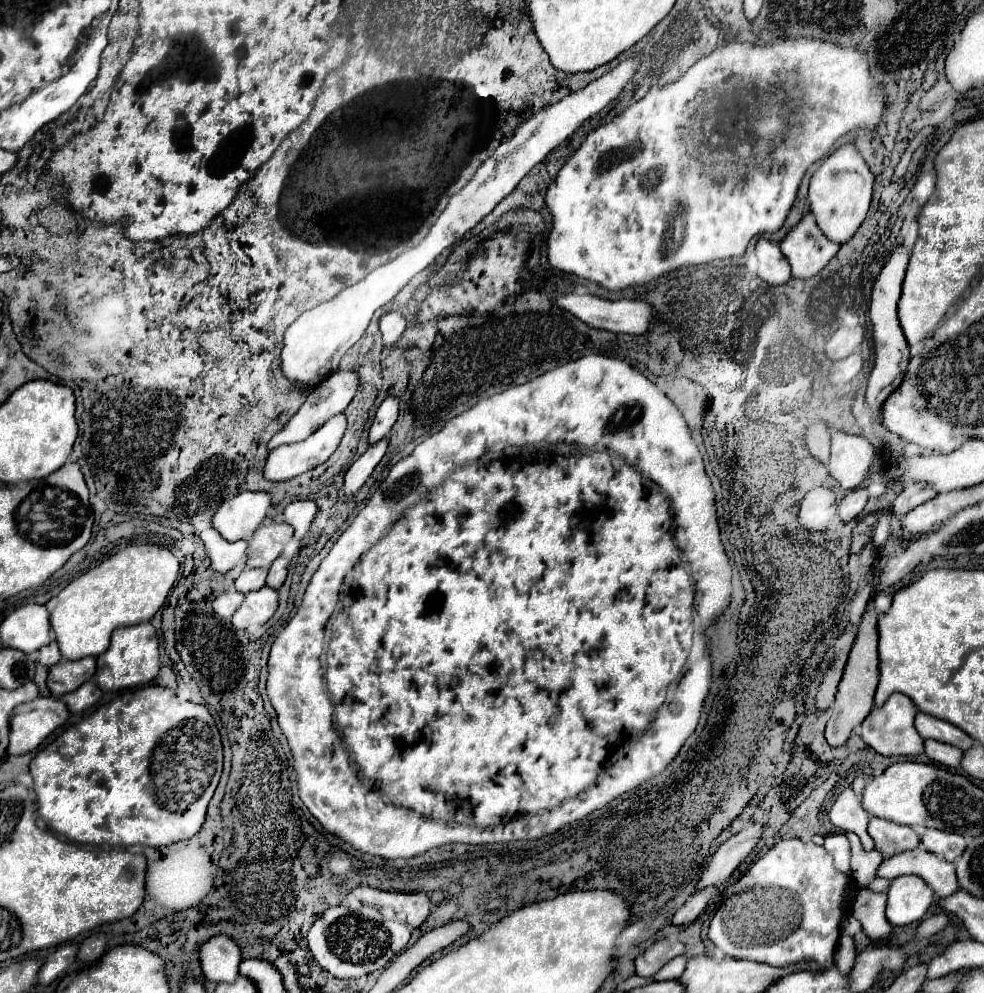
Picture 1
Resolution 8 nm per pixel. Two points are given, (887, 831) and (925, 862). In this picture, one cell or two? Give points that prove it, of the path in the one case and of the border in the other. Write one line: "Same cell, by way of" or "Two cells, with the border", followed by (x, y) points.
Two cells, with the border (883, 860), (889, 859), (890, 857), (895, 857), (900, 853), (911, 851), (912, 849), (920, 848), (921, 846)

